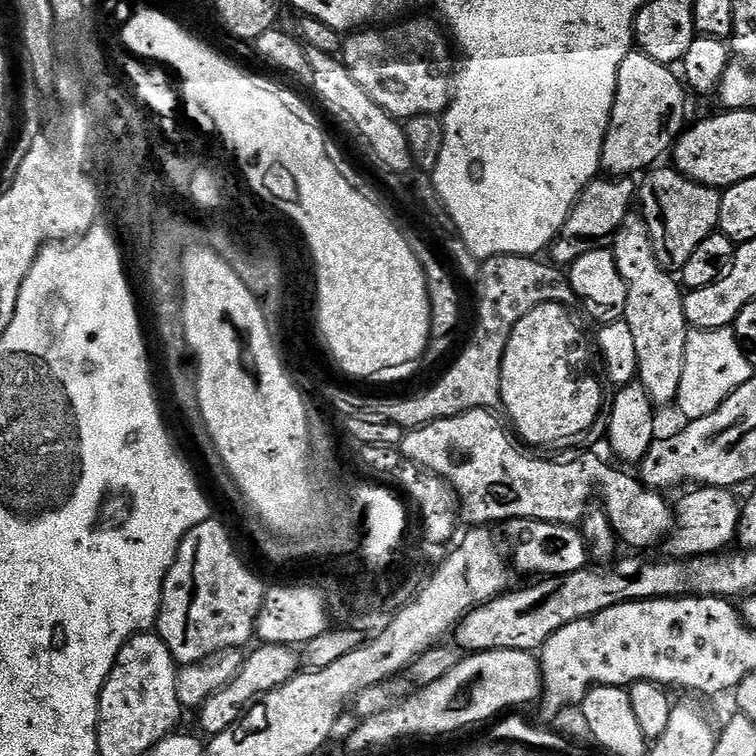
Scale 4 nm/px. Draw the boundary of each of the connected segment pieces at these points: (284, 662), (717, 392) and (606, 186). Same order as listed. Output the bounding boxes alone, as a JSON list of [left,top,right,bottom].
[[198,644,302,737],[674,327,754,421],[550,176,638,266]]

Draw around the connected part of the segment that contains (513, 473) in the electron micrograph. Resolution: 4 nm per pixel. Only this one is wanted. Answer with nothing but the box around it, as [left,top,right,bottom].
[398,408,674,550]

